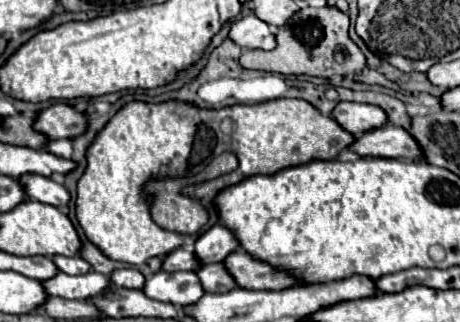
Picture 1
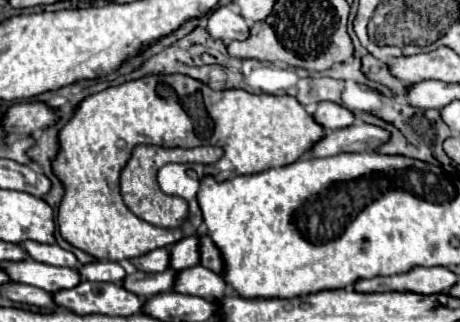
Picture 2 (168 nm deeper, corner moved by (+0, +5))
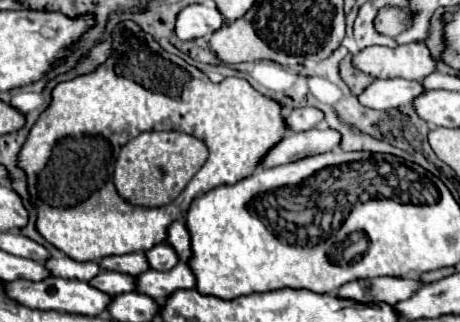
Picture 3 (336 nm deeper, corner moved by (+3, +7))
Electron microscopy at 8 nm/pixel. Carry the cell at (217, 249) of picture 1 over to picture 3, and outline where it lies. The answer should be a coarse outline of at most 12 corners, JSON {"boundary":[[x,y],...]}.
{"boundary":[[167,243],[145,251],[155,271],[173,269],[179,263]]}

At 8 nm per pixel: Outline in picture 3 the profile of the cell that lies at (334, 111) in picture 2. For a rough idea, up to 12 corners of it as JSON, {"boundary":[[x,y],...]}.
{"boundary":[[315,107],[293,109],[285,115],[289,131],[307,131],[323,125]]}

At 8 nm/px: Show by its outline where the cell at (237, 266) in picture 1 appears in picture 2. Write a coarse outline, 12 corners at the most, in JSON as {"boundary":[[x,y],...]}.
{"boundary":[[198,227],[202,265],[224,275],[224,259],[216,243]]}

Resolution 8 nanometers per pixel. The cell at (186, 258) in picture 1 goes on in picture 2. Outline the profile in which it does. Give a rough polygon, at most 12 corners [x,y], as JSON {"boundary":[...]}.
{"boundary":[[154,249],[132,263],[142,271],[166,271],[170,249]]}

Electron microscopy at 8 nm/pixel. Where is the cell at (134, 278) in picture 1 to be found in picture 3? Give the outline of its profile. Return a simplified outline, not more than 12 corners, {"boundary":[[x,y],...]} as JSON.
{"boundary":[[55,247],[43,265],[55,277],[91,281],[95,261],[81,263]]}

